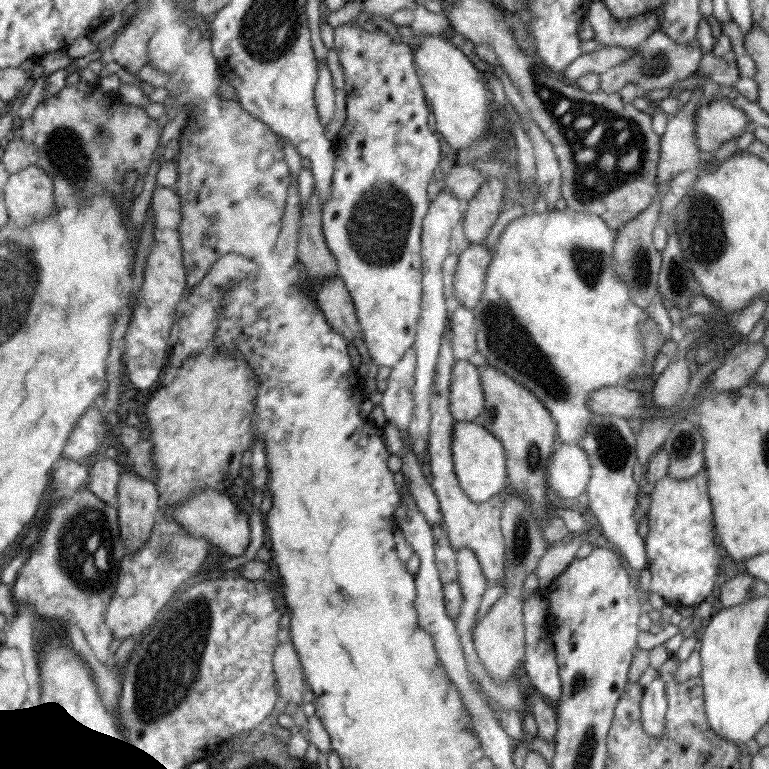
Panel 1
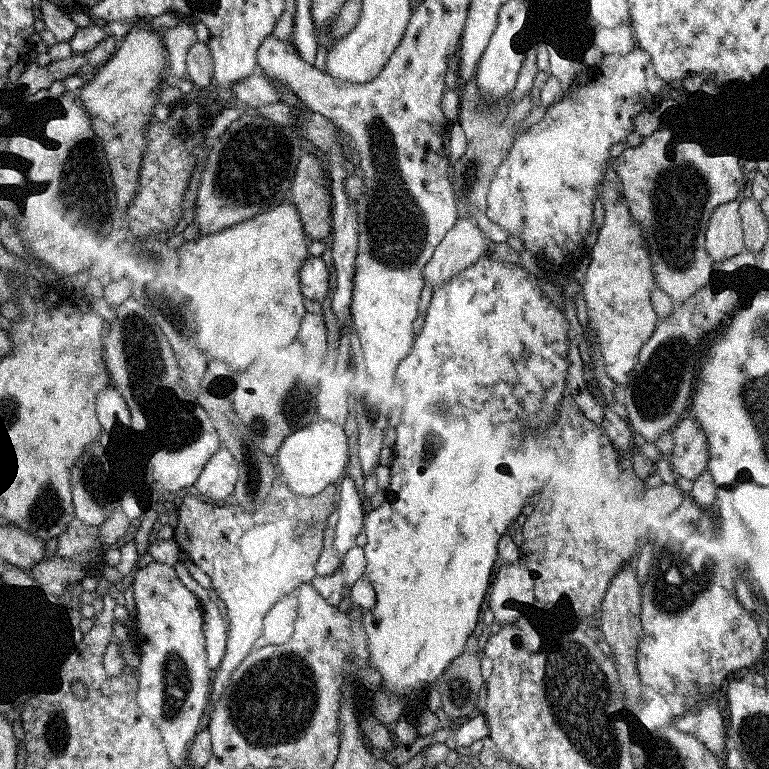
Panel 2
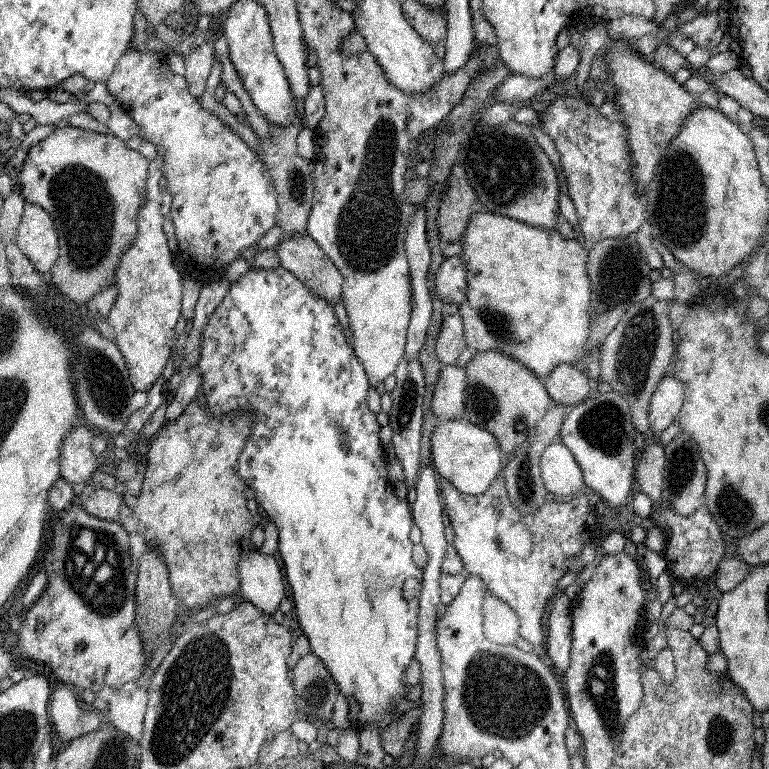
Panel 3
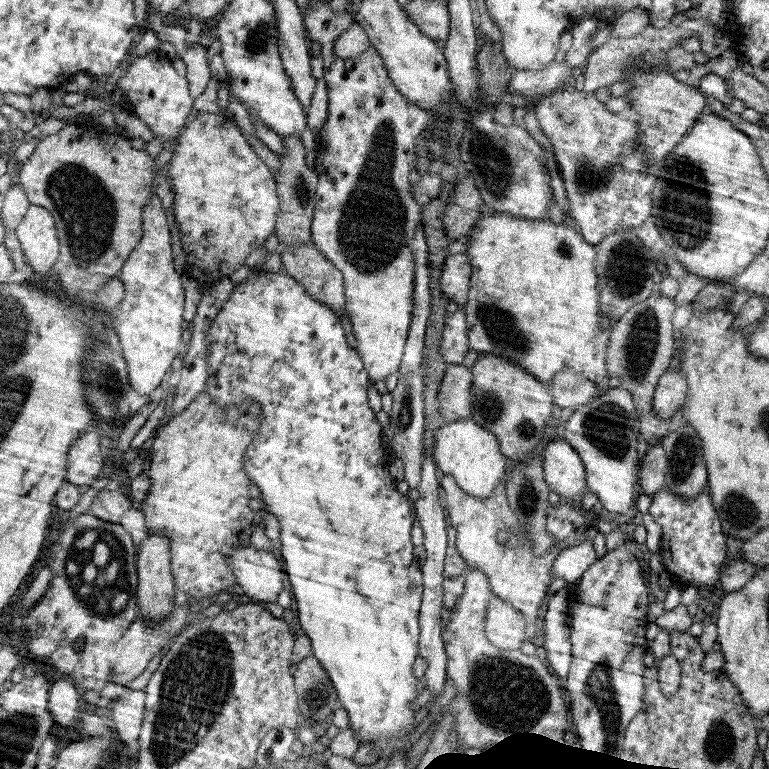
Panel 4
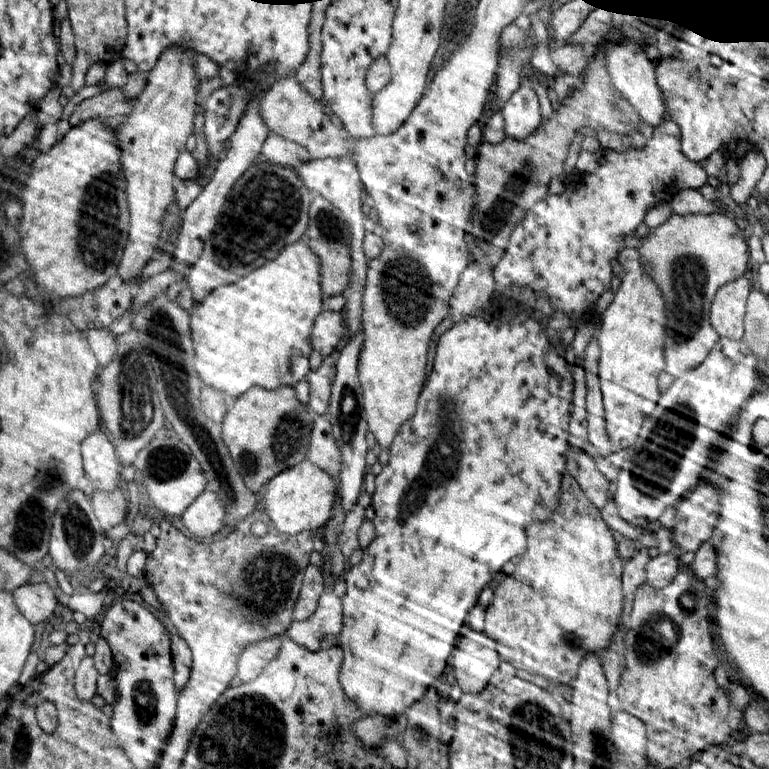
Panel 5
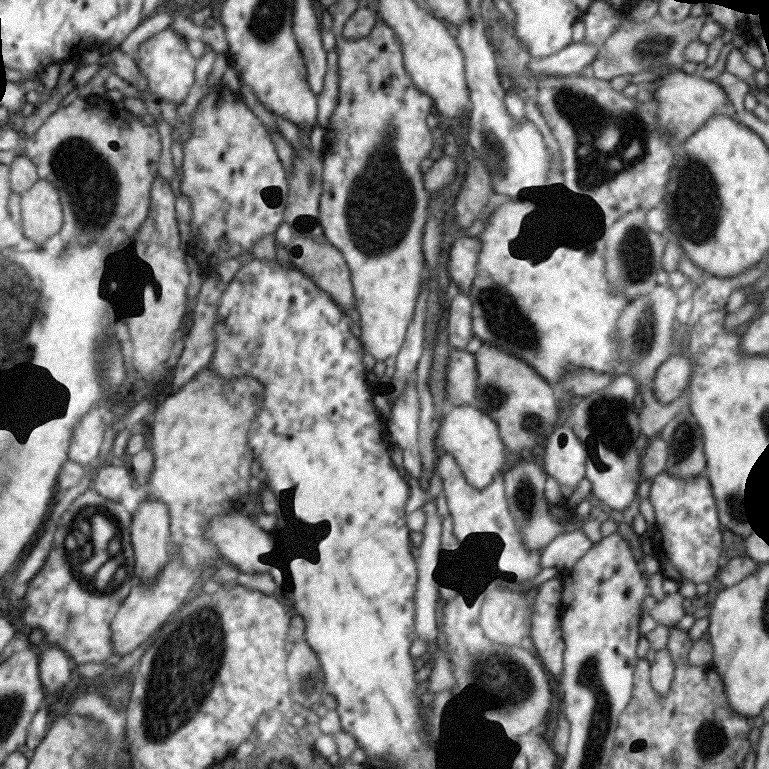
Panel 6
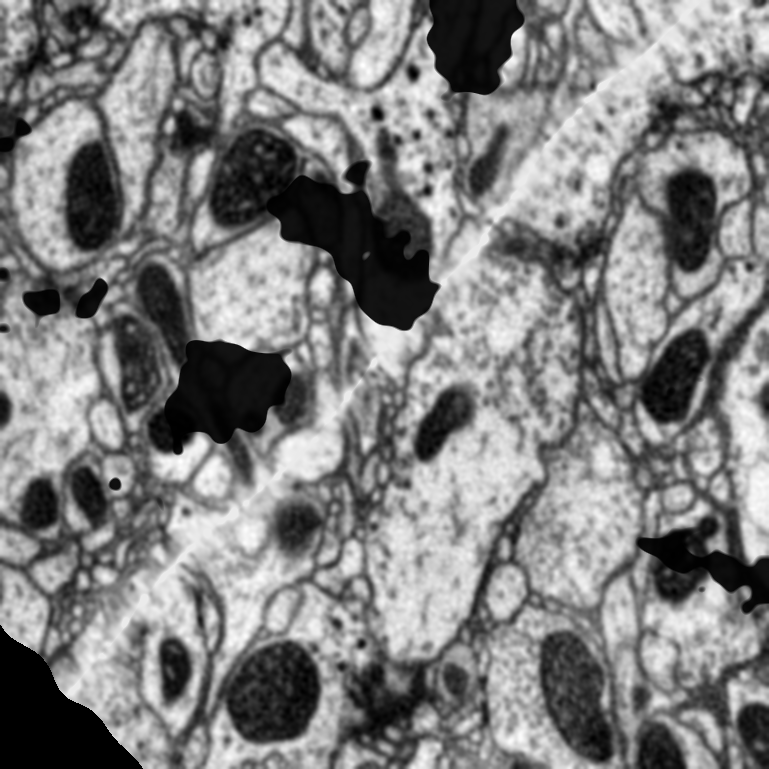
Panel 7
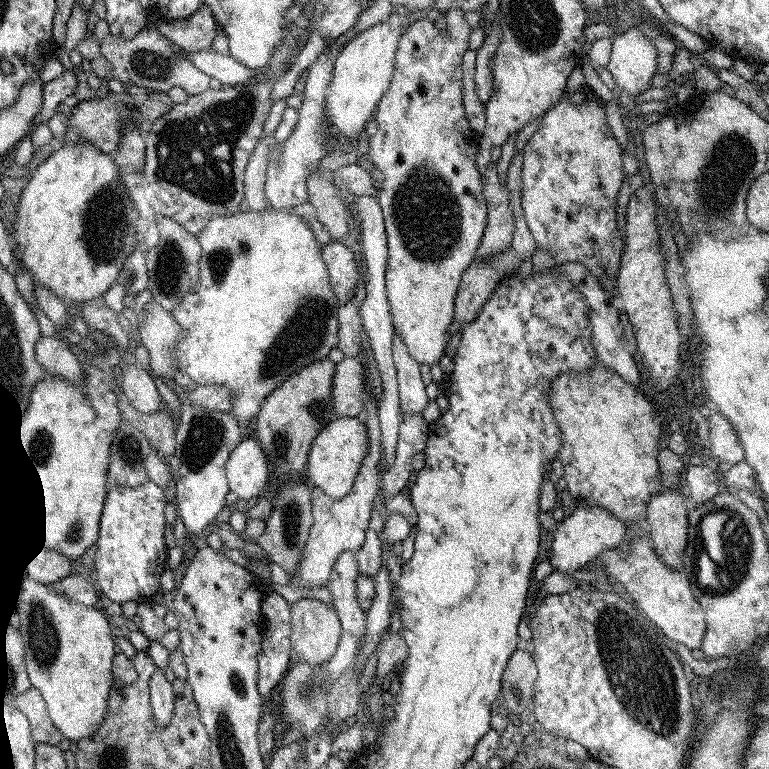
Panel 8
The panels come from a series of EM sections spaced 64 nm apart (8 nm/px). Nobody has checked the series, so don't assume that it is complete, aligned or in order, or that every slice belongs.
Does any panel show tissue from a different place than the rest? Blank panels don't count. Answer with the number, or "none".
none

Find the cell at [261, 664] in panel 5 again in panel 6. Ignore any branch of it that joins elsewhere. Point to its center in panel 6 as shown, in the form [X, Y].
[503, 614]

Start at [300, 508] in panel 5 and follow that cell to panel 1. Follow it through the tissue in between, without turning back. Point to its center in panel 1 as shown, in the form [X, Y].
[477, 459]

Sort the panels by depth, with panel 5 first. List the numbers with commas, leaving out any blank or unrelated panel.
5, 7, 2, 3, 4, 6, 8, 1

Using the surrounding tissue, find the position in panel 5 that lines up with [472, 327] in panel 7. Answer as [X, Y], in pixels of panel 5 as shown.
[460, 389]

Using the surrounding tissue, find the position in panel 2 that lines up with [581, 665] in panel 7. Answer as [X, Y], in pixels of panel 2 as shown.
[584, 673]

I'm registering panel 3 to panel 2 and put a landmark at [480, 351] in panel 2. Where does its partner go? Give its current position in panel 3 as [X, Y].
[281, 355]

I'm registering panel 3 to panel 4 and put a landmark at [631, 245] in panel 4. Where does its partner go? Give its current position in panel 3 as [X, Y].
[631, 245]

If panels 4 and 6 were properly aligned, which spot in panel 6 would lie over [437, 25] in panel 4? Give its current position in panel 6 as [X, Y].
[447, 10]

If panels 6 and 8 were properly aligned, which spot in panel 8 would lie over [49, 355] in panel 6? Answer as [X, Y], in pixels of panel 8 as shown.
[763, 351]

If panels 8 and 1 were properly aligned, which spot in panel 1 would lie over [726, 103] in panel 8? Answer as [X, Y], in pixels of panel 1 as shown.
[72, 97]

